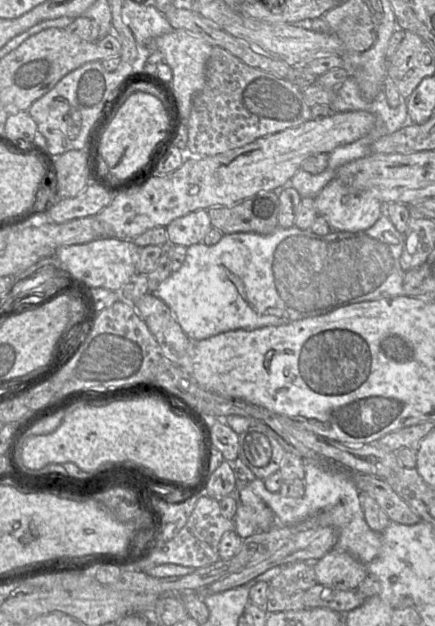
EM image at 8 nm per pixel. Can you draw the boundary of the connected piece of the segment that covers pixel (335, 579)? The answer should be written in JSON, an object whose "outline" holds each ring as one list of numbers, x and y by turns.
{"outline":[[330,550,313,562,317,584,338,590,356,590,368,576,365,566,347,552]]}

